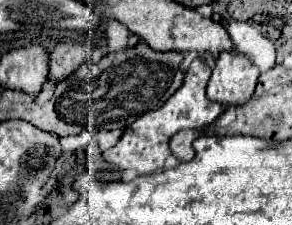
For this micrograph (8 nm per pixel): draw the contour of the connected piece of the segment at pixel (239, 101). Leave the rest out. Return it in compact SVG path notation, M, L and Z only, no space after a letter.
M221 53L207 85L207 99L223 107L243 107L255 89L259 69L241 53Z

